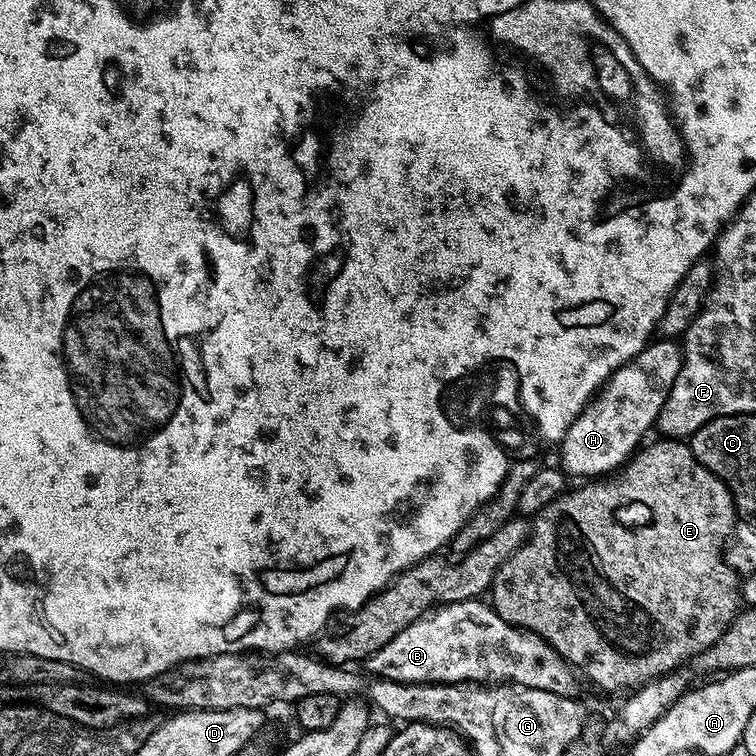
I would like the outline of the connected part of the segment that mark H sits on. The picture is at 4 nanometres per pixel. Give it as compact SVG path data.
M663 338L653 339L634 359L626 361L609 380L604 381L595 397L588 401L582 414L570 426L570 430L565 434L563 440L559 441L559 467L572 478L573 476L604 478L627 464L633 453L641 447L642 441L645 439L643 436L659 421L662 406L674 386L674 378L678 378L678 370L683 361L684 353L681 345L676 340Z

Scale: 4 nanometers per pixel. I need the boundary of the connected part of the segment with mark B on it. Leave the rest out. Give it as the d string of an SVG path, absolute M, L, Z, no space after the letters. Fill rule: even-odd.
M483 599L441 604L418 617L406 630L394 634L382 650L370 654L362 662L369 677L397 680L403 684L463 684L465 682L507 682L530 686L534 690L550 690L563 696L575 693L577 673L538 634L516 628L493 610Z

